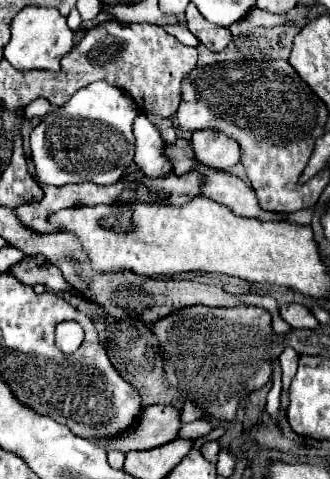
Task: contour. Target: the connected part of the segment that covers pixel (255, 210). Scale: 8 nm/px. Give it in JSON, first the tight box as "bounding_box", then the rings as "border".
{"bounding_box":[195,164,283,220],"border":[[[197,164],[195,172],[203,174],[207,178],[205,184],[201,186],[203,196],[207,196],[219,204],[225,204],[237,216],[259,218],[259,220],[283,220],[283,214],[263,210],[259,206],[255,190],[251,186],[247,186],[241,178],[237,178],[229,172],[211,170],[203,164]]]}

